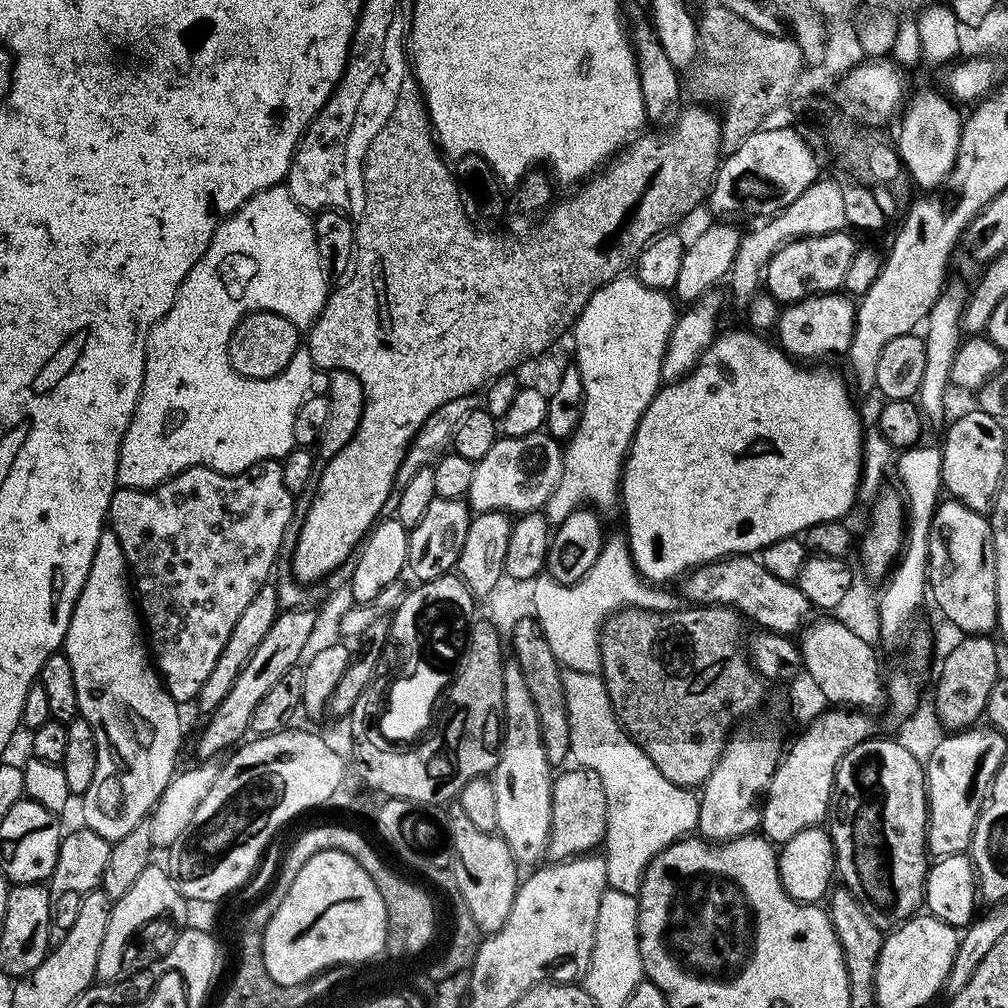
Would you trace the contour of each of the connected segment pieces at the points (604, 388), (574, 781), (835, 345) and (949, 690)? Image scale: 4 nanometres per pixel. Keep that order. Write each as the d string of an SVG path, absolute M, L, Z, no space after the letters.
M621 274L608 284L602 285L590 298L590 302L586 302L582 314L576 317L574 367L580 371L584 394L579 421L567 441L568 449L565 447L562 452L563 472L560 484L553 490L552 496L542 509L548 517L549 525L562 523L578 508L612 508L621 503L620 486L624 474L624 460L628 456L628 447L636 436L638 422L642 414L646 414L646 406L650 406L650 402L662 387L660 371L663 356L666 354L677 315L677 301L667 291L648 288L641 280L637 280L635 275Z
M572 766L569 772L564 772L555 777L552 781L552 805L550 806L550 834L548 835L547 855L553 861L570 860L573 857L583 856L585 853L591 853L593 850L599 849L604 842L604 831L608 829L608 803L606 802L606 790L602 790L602 778L598 778L598 774L594 774L594 770L589 768L581 768Z
M837 290L822 292L818 296L807 296L805 300L783 305L774 336L779 347L793 360L820 362L823 361L820 360L823 356L832 356L835 352L847 353L855 329L856 304L853 297Z
M965 635L964 640L960 640L948 653L944 656L944 661L940 664L940 673L936 676L936 698L934 705L937 718L940 719L941 729L944 730L963 730L973 727L977 723L976 720L985 715L988 711L988 699L990 698L990 690L994 690L996 681L1001 679L998 670L998 660L996 658L997 641L992 641L991 635L973 636Z

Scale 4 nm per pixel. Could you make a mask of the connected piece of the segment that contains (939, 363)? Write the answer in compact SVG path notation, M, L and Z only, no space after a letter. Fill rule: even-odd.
M949 281L941 291L940 296L935 300L934 306L924 323L924 337L926 346L926 371L922 376L922 386L916 395L916 402L922 417L932 429L941 428L945 425L946 419L946 390L950 386L950 366L953 365L954 354L962 343L960 330L961 314L967 304L970 290L968 286L960 281Z

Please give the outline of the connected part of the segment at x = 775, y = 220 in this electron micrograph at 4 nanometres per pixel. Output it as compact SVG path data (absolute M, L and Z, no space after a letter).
M826 178L817 179L815 184L805 188L804 192L790 206L786 206L776 215L767 217L753 232L745 231L740 237L740 245L732 263L730 281L732 292L741 302L747 302L756 295L762 284L765 268L768 267L772 255L791 240L800 240L803 236L821 236L822 234L843 231L849 222L844 202L845 189L837 188L836 181Z

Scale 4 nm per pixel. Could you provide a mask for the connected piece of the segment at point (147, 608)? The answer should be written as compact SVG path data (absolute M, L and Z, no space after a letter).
M263 460L248 469L247 472L233 474L231 472L215 472L209 468L188 468L185 472L179 472L172 476L157 488L141 490L139 488L117 487L114 495L110 498L110 506L106 517L110 530L122 542L122 554L126 554L128 571L131 583L134 585L135 595L138 597L138 608L142 613L143 623L146 625L146 636L150 641L150 652L154 657L155 667L164 681L164 686L177 705L184 706L184 703L195 701L196 696L202 690L206 678L210 678L210 670L214 670L214 662L222 654L226 642L230 638L230 630L242 618L242 610L254 602L254 594L263 584L269 583L272 567L280 556L280 547L284 544L284 535L292 524L292 511L296 504L294 494L286 490L286 481L282 478L282 463L280 460Z

